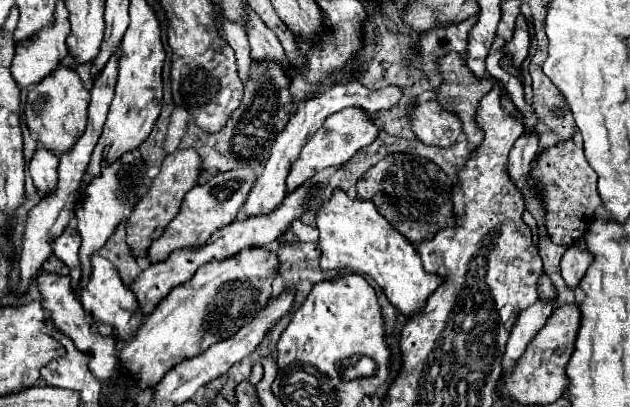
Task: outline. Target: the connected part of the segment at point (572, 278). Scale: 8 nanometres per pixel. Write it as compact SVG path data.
M572 245L564 253L560 267L562 267L562 277L570 289L576 289L580 285L588 267L592 265L592 261L594 261L594 257L588 251L580 251L576 245Z

